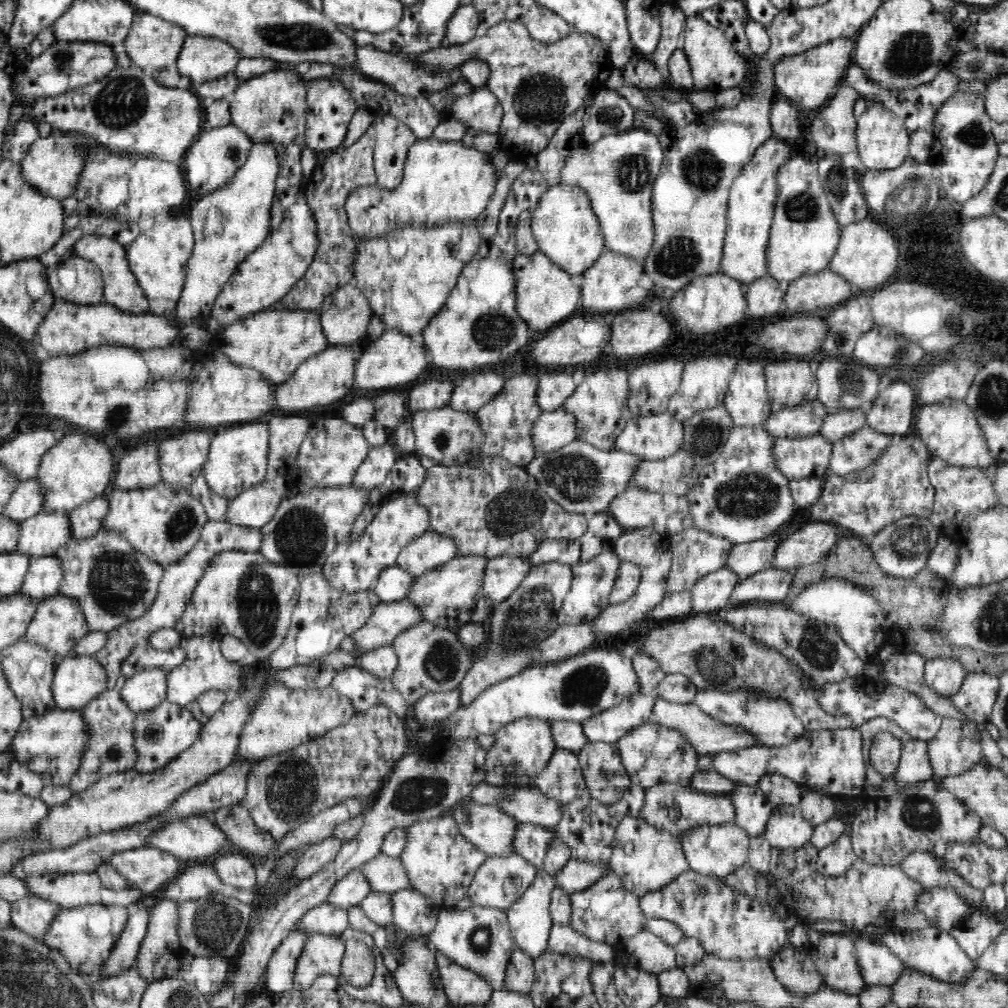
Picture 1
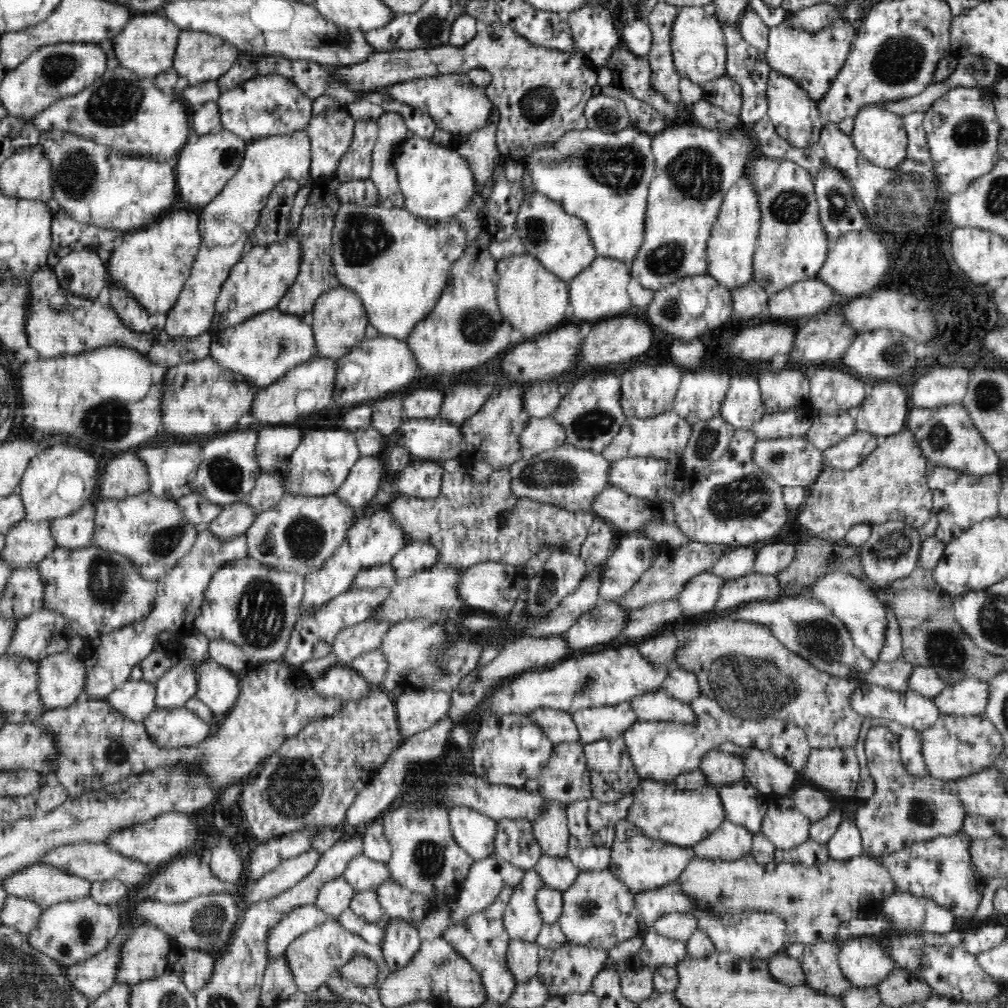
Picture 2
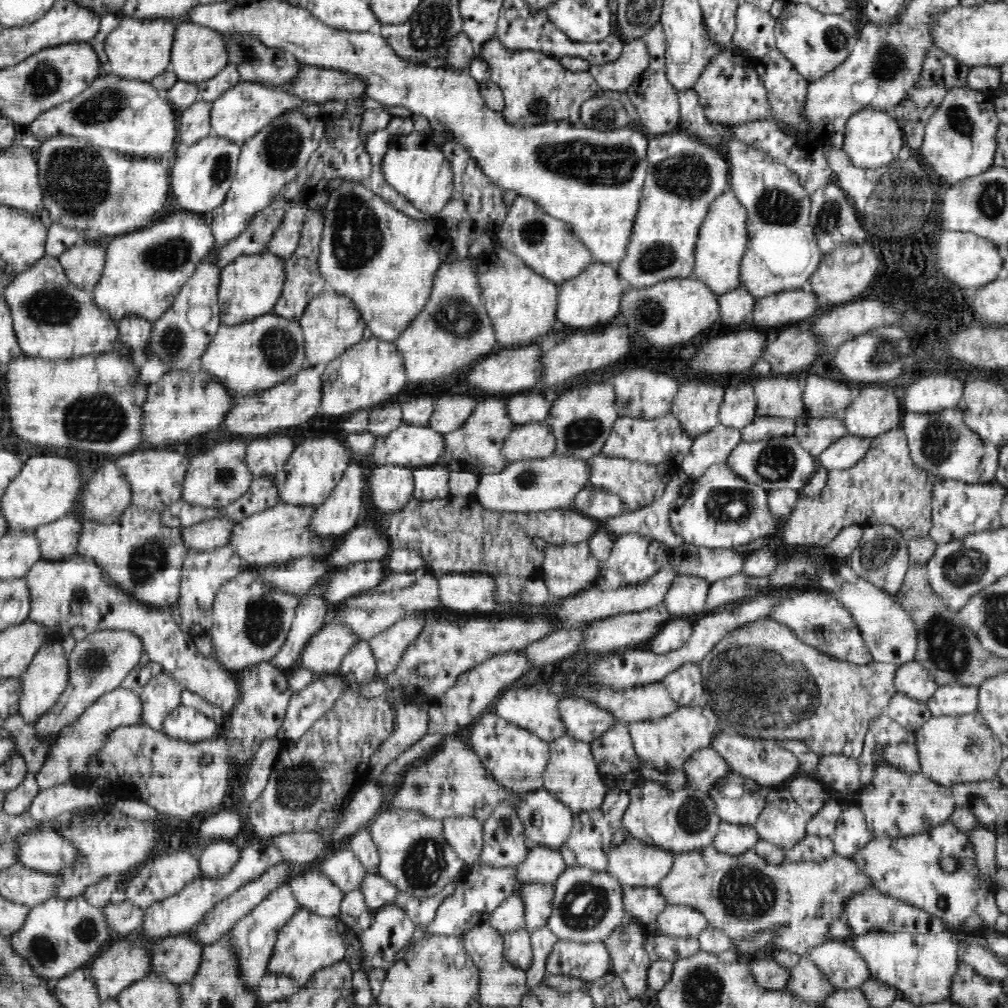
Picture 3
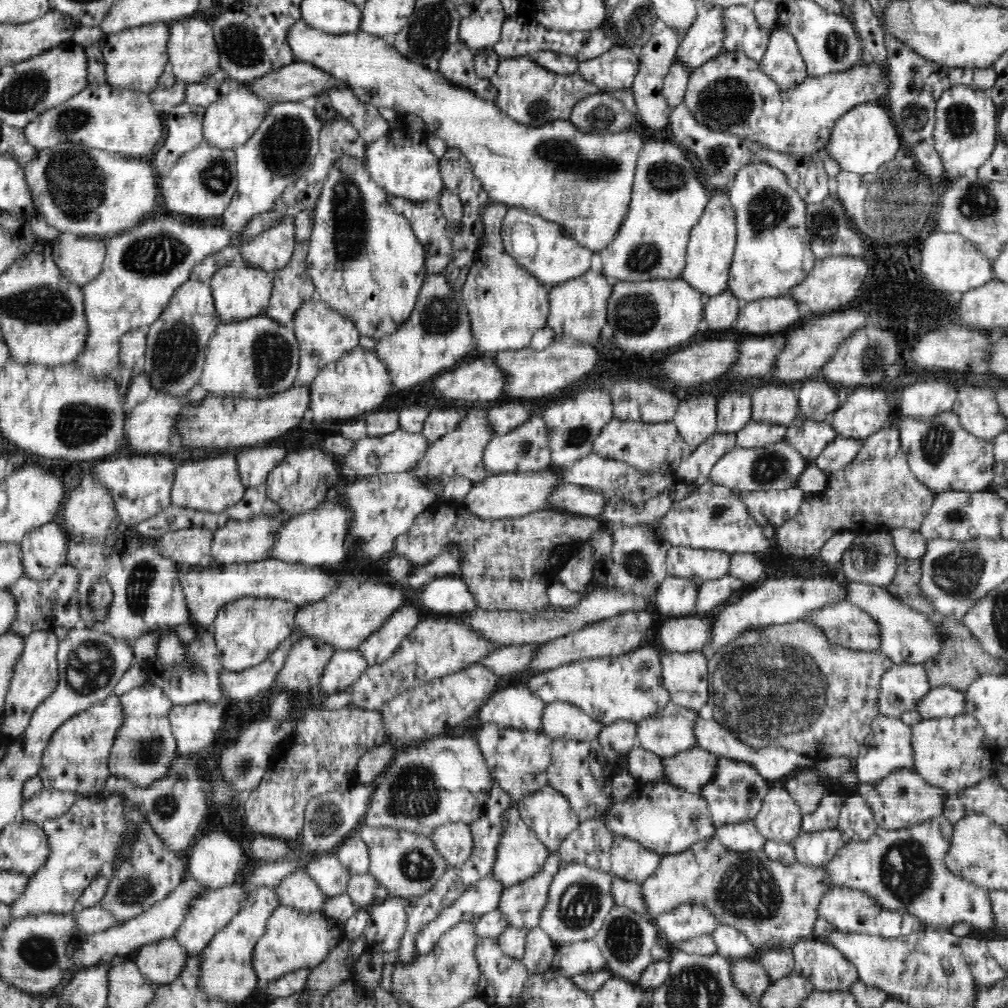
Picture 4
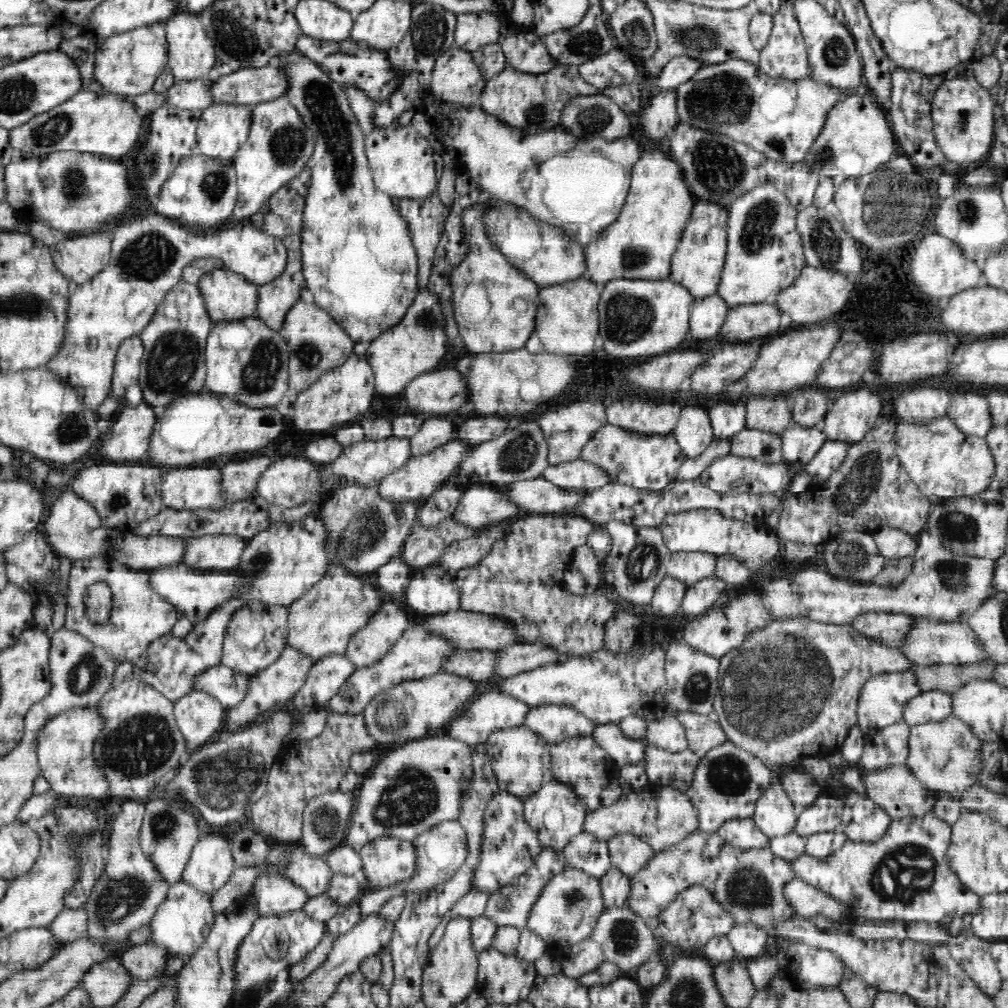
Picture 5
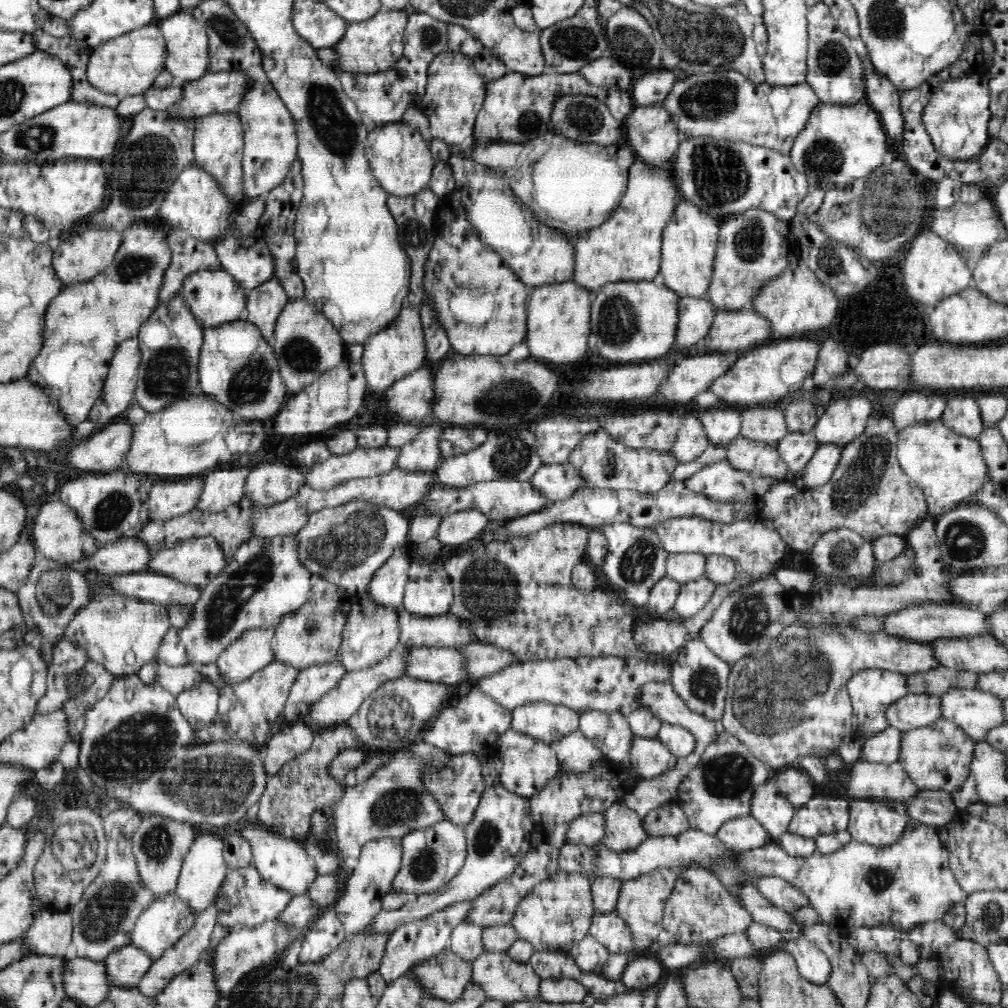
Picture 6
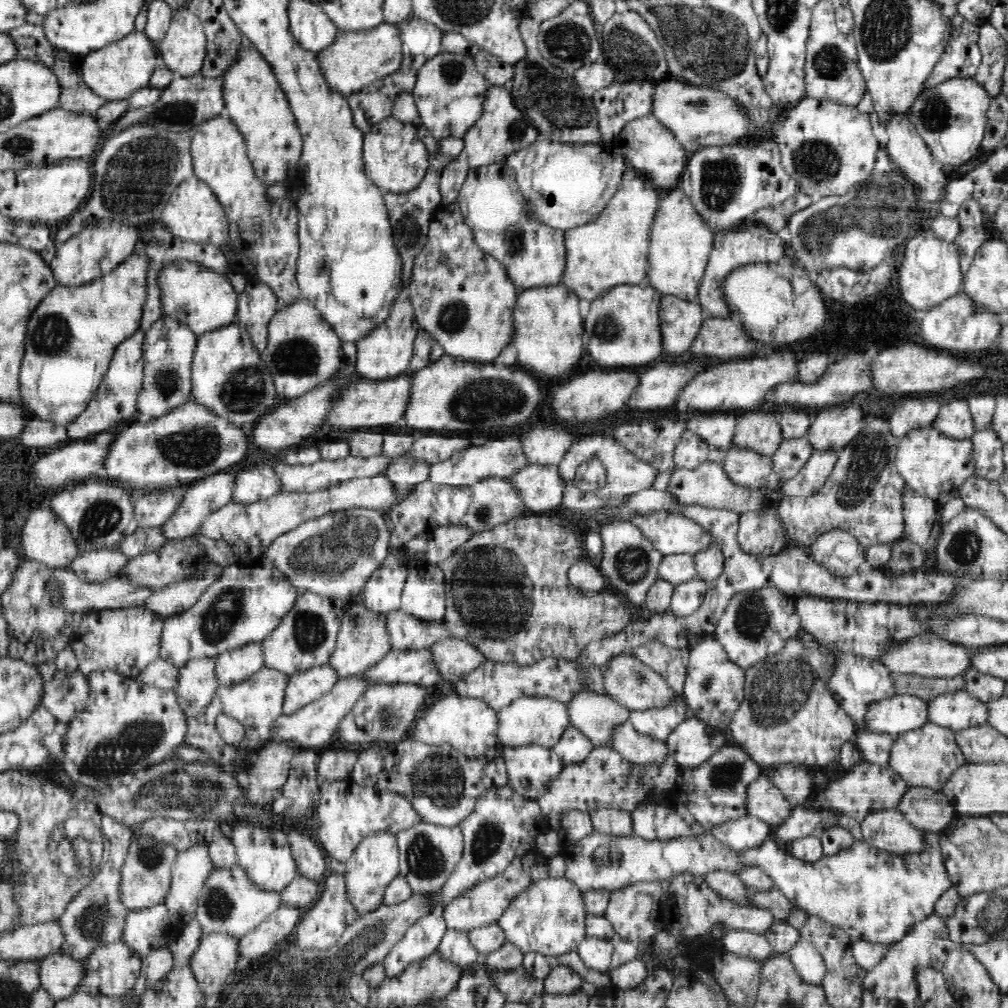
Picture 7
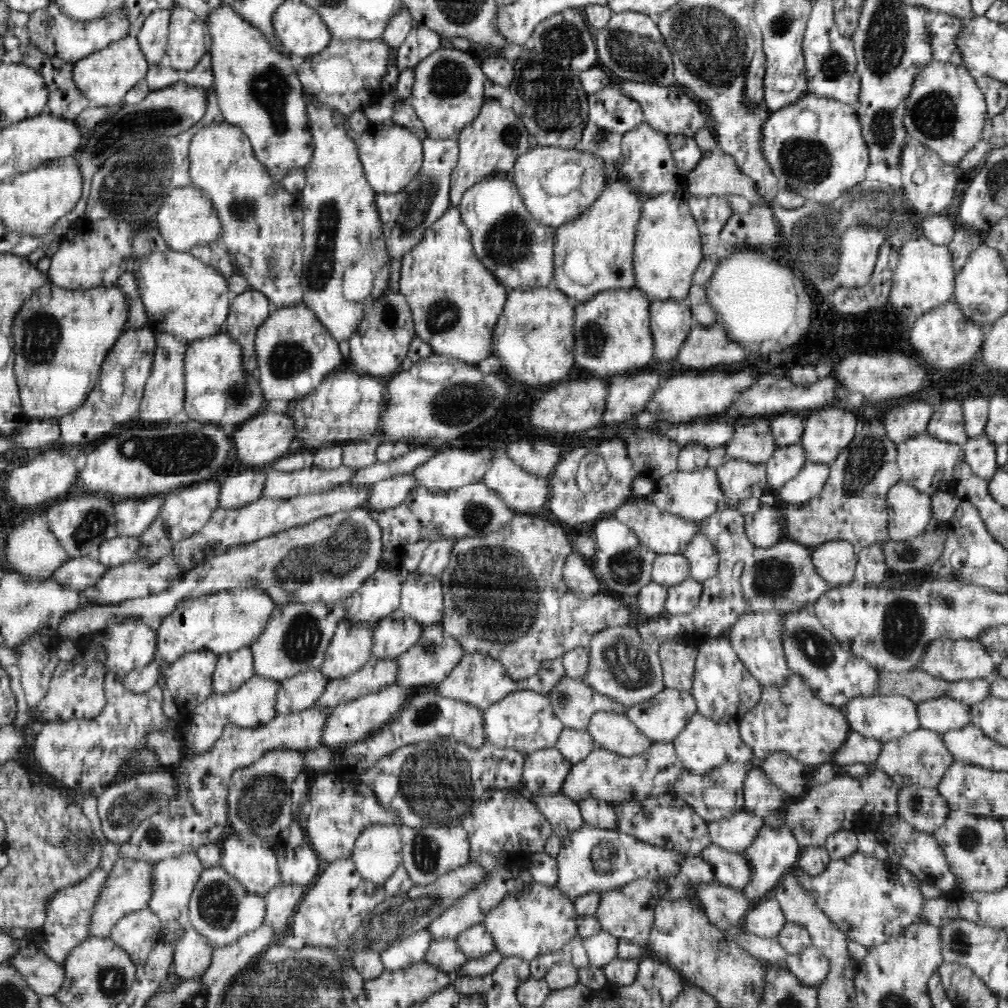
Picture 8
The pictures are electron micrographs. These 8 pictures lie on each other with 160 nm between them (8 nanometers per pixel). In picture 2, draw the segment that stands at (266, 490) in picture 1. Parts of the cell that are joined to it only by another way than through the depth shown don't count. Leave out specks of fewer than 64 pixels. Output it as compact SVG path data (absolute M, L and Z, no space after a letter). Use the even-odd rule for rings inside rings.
M247 500L223 506L220 514L208 524L209 534L220 540L228 540L234 536L244 535L256 520L256 509Z

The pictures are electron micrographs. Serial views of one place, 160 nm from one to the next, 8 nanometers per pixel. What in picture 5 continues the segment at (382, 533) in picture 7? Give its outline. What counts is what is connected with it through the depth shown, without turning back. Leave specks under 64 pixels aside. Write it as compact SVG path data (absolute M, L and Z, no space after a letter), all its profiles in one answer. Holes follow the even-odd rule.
M372 484L368 487L352 485L332 491L332 494L322 504L320 520L325 530L324 551L328 555L328 562L341 564L353 578L362 578L374 570L378 570L404 547L404 544L411 534L413 524L417 522L419 508L422 502L394 503L388 499L380 498L377 494L377 486Z

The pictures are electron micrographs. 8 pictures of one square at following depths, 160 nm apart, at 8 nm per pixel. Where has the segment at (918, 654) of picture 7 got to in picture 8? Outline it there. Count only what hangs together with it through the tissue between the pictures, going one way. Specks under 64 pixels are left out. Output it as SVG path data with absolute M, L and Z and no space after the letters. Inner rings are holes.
M936 640L927 649L927 654L918 671L926 672L930 677L948 681L950 683L960 680L991 680L999 671L999 665L987 646L982 645L978 640Z

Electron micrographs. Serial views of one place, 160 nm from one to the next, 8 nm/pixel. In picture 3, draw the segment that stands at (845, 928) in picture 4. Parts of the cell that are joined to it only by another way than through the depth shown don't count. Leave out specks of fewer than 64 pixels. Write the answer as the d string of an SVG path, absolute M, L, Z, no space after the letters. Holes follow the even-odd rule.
M868 888L866 891L855 895L844 904L842 914L848 916L852 934L864 935L870 933L938 933L944 932L944 923L936 916L928 912L917 910L916 907L908 906L908 903L901 903L900 900L890 899L882 895L876 889Z

